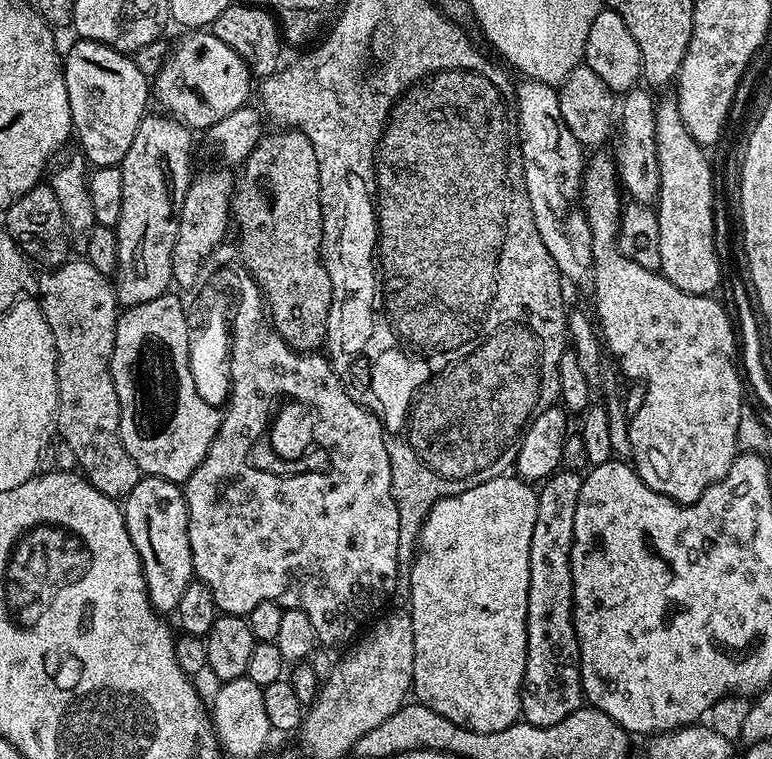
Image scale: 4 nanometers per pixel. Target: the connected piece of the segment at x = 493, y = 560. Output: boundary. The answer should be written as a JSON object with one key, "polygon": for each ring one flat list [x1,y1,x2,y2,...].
{"polygon":[[515,474,509,476,489,475,478,486,462,490,453,496,443,496,428,512,420,527,420,539,410,570,410,615,414,626,414,658,412,659,412,692,419,703,426,705,434,714,450,718,463,728,475,732,506,730,521,719,520,691,526,674,526,602,530,594,530,538,534,538,534,518,538,518,538,492,529,481]]}

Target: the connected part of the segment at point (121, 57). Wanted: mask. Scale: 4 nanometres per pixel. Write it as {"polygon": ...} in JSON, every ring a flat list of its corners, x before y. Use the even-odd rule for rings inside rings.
{"polygon":[[77,39,75,43,69,46,68,52,66,48,62,60,66,94,70,98,74,140,80,143,79,151,92,168,115,168,126,158,126,150,130,150,130,142,134,142,134,134,138,134,138,126,149,111,150,80,138,70,131,55,93,40]]}

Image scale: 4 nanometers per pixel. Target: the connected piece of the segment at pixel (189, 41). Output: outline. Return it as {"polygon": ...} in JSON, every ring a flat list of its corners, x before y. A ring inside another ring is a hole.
{"polygon":[[192,30,181,38,177,44,171,45,164,59,160,72,154,77,154,100,161,104,163,111,172,116,189,130,207,130,210,126,220,124,234,110,245,107,249,103,248,95,253,95,254,77,248,63,230,46,215,36,211,30]]}

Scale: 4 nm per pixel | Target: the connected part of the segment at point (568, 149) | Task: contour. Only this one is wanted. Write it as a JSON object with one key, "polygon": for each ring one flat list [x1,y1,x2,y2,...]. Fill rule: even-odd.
{"polygon":[[521,79,516,84,516,125,520,139,520,154,524,160,526,194,530,198,530,210,534,214,534,226,554,258,554,266,565,281,587,285,592,275,591,247,576,248,570,233,564,229,564,215,572,199,582,192,582,177,586,163,585,149,570,134,570,126,562,122,562,106,559,91,551,84,537,80]]}

